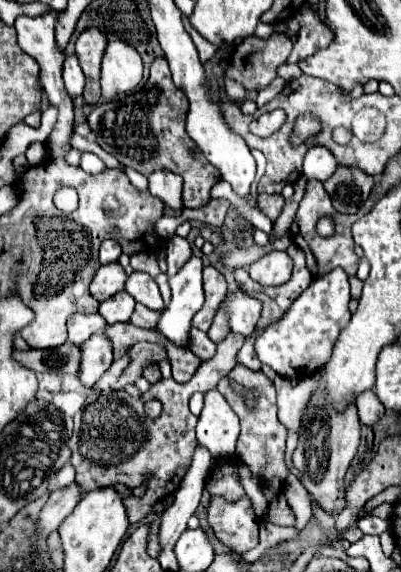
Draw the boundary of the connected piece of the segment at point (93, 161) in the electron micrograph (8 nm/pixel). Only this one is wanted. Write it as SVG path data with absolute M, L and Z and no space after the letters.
M83 153L83 157L81 157L81 169L83 169L85 173L89 173L89 175L99 175L99 173L103 173L107 167L105 167L105 163L103 163L97 155L93 155L93 153Z

